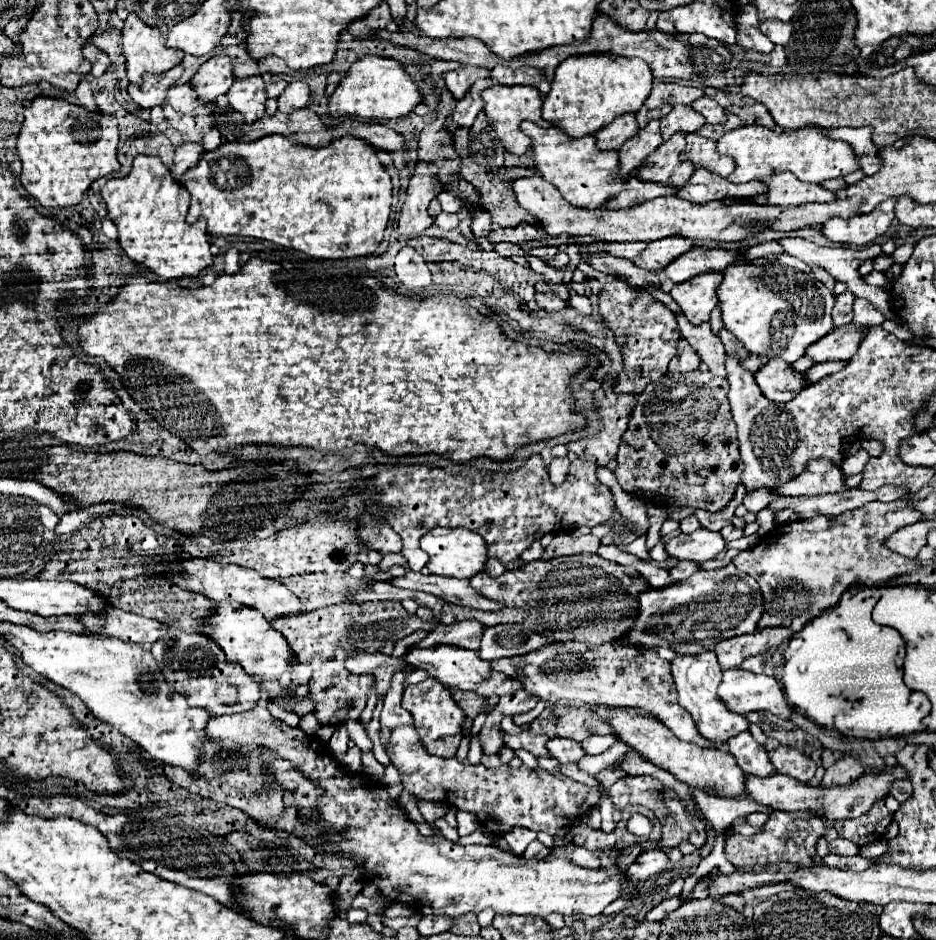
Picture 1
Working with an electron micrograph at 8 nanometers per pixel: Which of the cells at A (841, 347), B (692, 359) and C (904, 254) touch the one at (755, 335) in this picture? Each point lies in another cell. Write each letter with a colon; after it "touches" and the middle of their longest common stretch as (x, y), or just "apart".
A: touches (816, 341)
B: apart
C: apart

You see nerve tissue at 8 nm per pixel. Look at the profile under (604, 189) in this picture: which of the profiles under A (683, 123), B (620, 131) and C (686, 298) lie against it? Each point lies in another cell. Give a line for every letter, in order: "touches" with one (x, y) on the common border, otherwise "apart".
A: apart
B: touches (601, 149)
C: apart

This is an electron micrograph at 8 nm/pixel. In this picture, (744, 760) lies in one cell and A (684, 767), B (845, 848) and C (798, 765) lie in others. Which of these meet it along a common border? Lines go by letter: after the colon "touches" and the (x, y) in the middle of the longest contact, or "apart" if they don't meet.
A: touches (734, 759)
B: apart
C: touches (771, 763)

